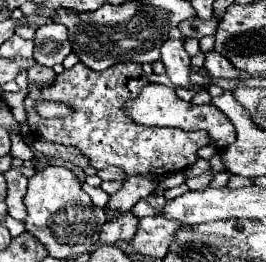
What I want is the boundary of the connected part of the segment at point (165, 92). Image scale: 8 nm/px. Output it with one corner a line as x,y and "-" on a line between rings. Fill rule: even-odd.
148,84
136,100
130,100
126,104
126,112
138,124
144,124
144,126
170,126
170,128
180,128
180,130
206,130
212,138
210,146
216,148
216,150
224,150
230,144
234,144
236,130
234,130
234,126
230,124
230,120
226,118
224,112
214,108
214,104
196,106
192,102
180,100
172,88
162,86
162,84

